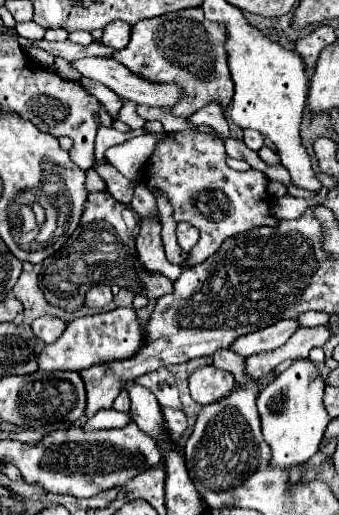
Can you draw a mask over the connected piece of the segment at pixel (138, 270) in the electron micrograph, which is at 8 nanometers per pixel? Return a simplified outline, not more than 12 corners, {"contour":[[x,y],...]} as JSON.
{"contour":[[107,191],[57,255],[41,263],[45,299],[83,307],[97,285],[149,299],[173,287],[137,261],[139,215]]}

